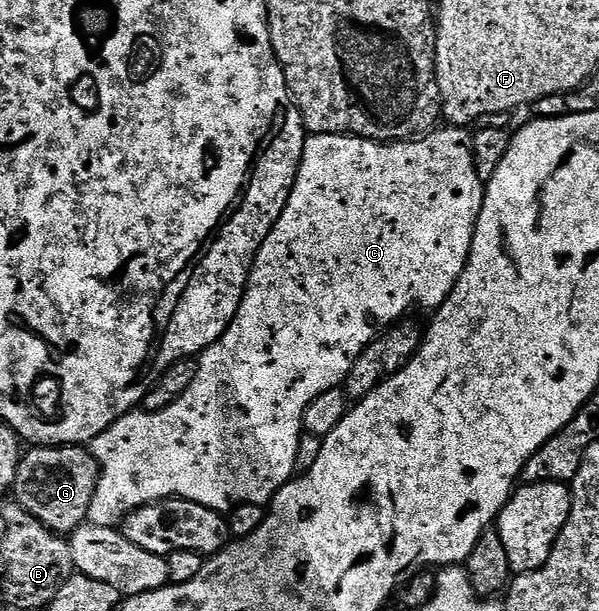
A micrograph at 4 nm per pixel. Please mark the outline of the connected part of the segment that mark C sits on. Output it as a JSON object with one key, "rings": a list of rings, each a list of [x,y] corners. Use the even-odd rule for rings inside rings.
{"rings":[[[447,124],[444,127],[444,130],[435,128],[406,142],[370,142],[367,138],[352,138],[349,134],[313,134],[304,141],[293,192],[277,224],[273,224],[269,236],[257,252],[251,275],[247,277],[247,291],[237,308],[237,316],[231,321],[226,332],[210,348],[198,355],[199,367],[197,376],[193,376],[193,384],[189,384],[183,395],[173,400],[173,404],[169,404],[164,410],[150,414],[148,410],[136,408],[124,418],[117,419],[109,429],[101,432],[89,443],[91,455],[99,461],[97,492],[87,513],[87,522],[90,525],[118,527],[129,512],[148,506],[151,502],[161,502],[165,498],[193,500],[197,504],[205,504],[205,508],[220,512],[230,512],[236,506],[245,504],[266,507],[275,499],[279,489],[296,477],[299,441],[305,438],[305,408],[309,408],[309,404],[313,404],[313,400],[317,400],[321,392],[342,387],[357,356],[361,356],[367,345],[375,341],[380,334],[390,330],[400,320],[406,319],[415,302],[428,312],[438,310],[439,305],[453,292],[461,272],[467,266],[471,241],[483,207],[485,183],[477,176],[475,153],[471,151],[472,135],[457,126]]]}

